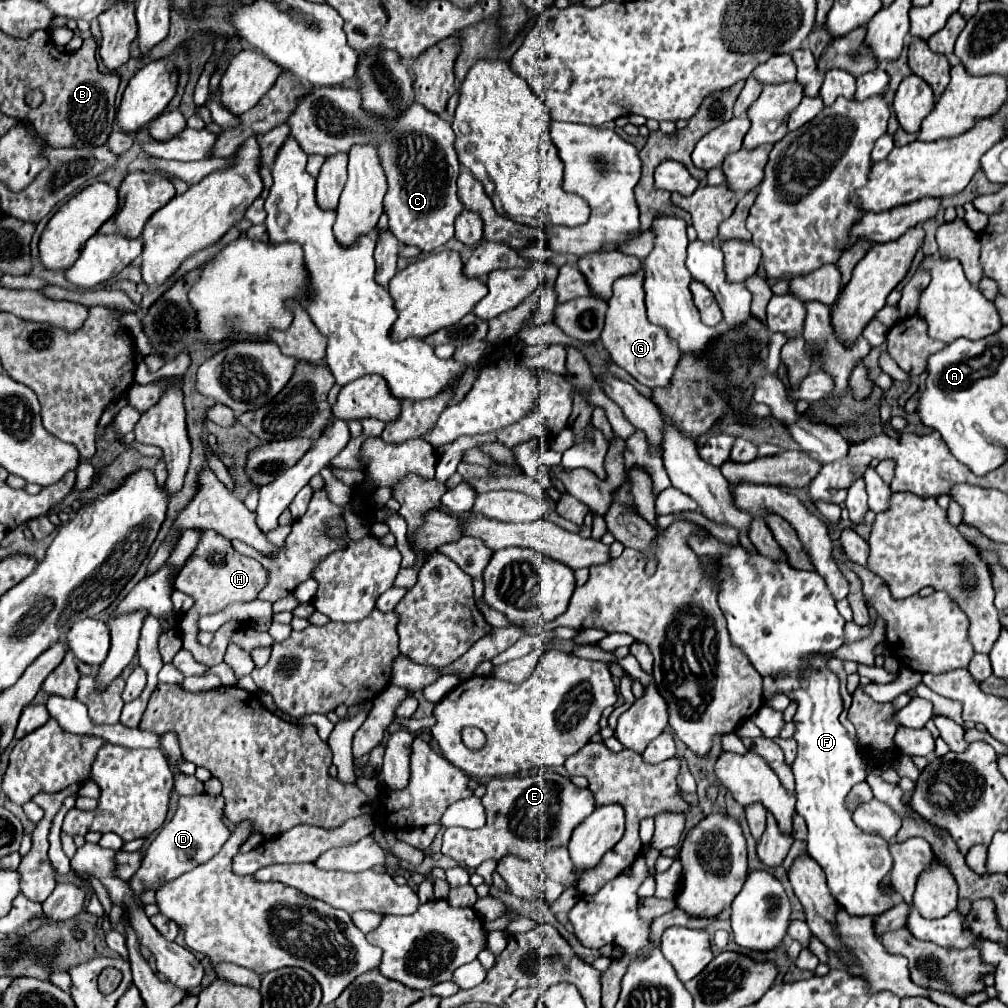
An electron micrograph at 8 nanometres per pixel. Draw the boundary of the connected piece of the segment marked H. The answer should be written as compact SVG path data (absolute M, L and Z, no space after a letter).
M203 530L203 542L199 542L199 548L195 548L195 552L189 556L185 568L179 572L179 576L175 578L175 590L187 594L193 598L193 606L183 612L179 616L177 622L177 630L181 634L183 640L183 648L189 650L193 654L193 658L201 664L207 666L215 666L219 662L223 662L227 644L231 642L233 634L237 634L239 630L243 630L245 622L243 620L229 620L227 624L223 624L215 634L209 646L203 646L199 642L199 618L205 614L217 614L221 610L225 610L229 604L235 602L251 602L257 598L257 594L265 588L267 584L267 570L253 558L247 558L239 552L235 552L229 544L227 538L223 538L219 532L215 530Z

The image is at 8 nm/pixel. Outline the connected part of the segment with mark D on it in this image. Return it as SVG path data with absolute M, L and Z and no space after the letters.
M195 794L195 796L179 796L179 800L177 800L177 810L175 810L175 814L173 814L173 818L169 820L169 824L165 824L163 828L161 828L161 832L157 834L157 838L151 842L151 846L149 846L149 850L147 850L147 854L145 854L145 858L143 858L143 864L141 864L141 868L139 868L139 872L129 880L129 884L131 884L131 888L133 888L133 892L137 894L137 898L139 898L139 894L141 894L141 890L143 888L157 888L157 884L163 884L163 882L167 882L167 880L173 880L173 878L177 878L177 876L181 876L181 874L185 874L185 872L189 872L189 870L193 870L195 866L199 866L199 864L205 864L209 858L213 858L219 850L221 850L221 846L227 842L227 838L231 836L231 830L225 826L225 812L223 812L223 796L201 796L201 794Z

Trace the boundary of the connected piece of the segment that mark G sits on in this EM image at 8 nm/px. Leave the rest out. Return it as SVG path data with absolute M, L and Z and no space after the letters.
M643 266L635 274L627 274L615 280L613 284L613 296L609 298L609 310L607 310L607 324L601 334L601 342L605 344L605 350L611 354L613 362L621 368L625 368L637 382L641 382L647 388L653 386L667 386L671 380L673 368L679 360L679 348L669 340L667 332L663 328L651 324L647 320L647 308L645 308L645 292L643 292Z

